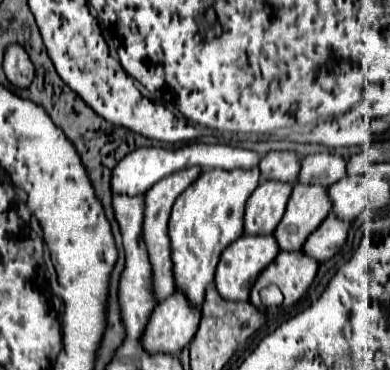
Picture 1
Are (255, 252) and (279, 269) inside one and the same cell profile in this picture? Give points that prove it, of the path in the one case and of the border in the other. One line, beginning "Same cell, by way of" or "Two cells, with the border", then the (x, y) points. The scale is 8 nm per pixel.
Two cells, with the border (249, 300), (251, 287), (257, 280), (259, 273), (275, 260), (280, 251)

